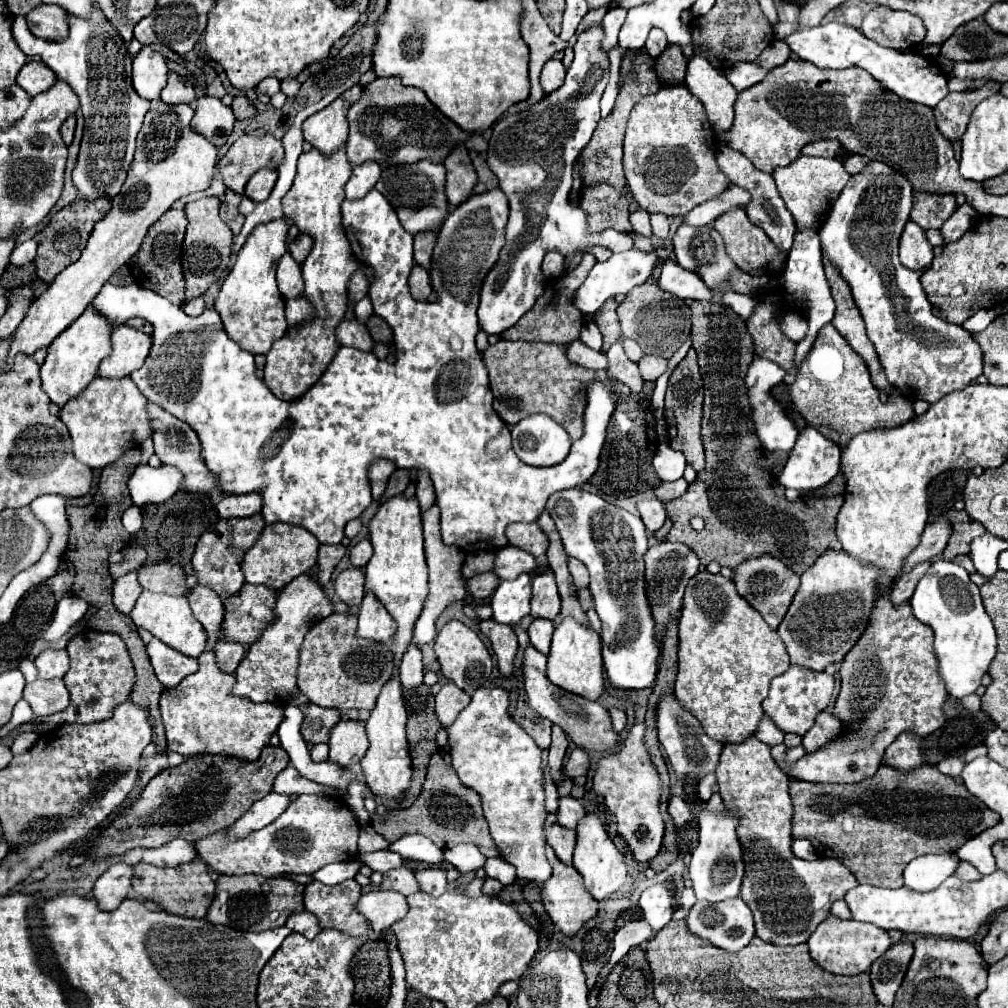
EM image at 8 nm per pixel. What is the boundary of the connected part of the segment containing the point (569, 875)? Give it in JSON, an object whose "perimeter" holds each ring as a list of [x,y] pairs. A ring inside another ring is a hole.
{"perimeter":[[[546,846],[546,856],[548,856],[548,862],[552,866],[552,876],[542,886],[542,904],[548,912],[548,916],[552,918],[552,922],[562,930],[562,934],[574,936],[582,928],[584,922],[588,922],[590,918],[596,916],[598,902],[594,902],[590,892],[582,886],[582,876],[578,876],[574,866],[562,864],[550,846]]]}

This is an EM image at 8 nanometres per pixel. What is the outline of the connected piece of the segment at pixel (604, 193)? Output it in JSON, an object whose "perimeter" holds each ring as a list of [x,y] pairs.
{"perimeter":[[[590,184],[582,188],[580,208],[586,212],[588,230],[602,232],[614,228],[618,232],[632,232],[628,222],[628,206],[632,202],[630,192],[620,192],[610,184]]]}

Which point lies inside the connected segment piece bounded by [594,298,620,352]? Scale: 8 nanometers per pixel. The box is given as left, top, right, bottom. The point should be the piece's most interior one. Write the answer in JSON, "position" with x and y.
{"position":[606,318]}

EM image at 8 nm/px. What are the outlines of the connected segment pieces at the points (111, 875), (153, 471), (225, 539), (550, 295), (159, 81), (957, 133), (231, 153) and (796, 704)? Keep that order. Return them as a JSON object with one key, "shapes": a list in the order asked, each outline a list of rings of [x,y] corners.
{"shapes":[[[[120,862],[108,868],[108,872],[104,872],[96,880],[92,890],[92,896],[98,902],[98,908],[104,912],[116,910],[122,904],[122,900],[128,898],[130,884],[132,884],[132,866]]],[[[140,464],[128,480],[128,488],[136,506],[162,504],[178,492],[182,480],[182,472],[174,466],[160,464],[158,468],[150,468],[150,464]]],[[[260,514],[250,516],[250,518],[222,518],[222,520],[218,520],[214,530],[204,532],[196,544],[192,564],[194,564],[194,570],[198,576],[198,584],[214,588],[222,600],[240,592],[240,588],[244,584],[244,576],[240,570],[242,558],[256,544],[256,540],[260,538],[264,528],[266,528],[266,522]]],[[[584,254],[580,266],[574,272],[566,272],[564,276],[550,280],[546,284],[546,292],[536,300],[534,308],[510,330],[506,330],[502,334],[502,338],[506,340],[526,340],[526,342],[554,342],[554,344],[570,344],[574,340],[578,340],[582,326],[586,324],[586,318],[582,316],[580,310],[576,310],[570,304],[570,296],[574,294],[574,290],[580,288],[580,284],[586,280],[588,272],[592,270],[592,266],[596,264],[596,258],[592,254]]],[[[144,46],[134,56],[132,82],[136,92],[142,98],[148,98],[148,100],[160,98],[160,92],[166,86],[166,74],[168,74],[166,58],[152,46]]],[[[986,82],[980,90],[974,92],[950,92],[936,108],[936,120],[938,120],[938,128],[940,132],[948,138],[948,140],[960,140],[962,134],[966,132],[968,120],[976,108],[976,104],[998,92],[998,84],[996,82]]],[[[270,134],[262,138],[240,136],[224,154],[224,158],[220,158],[218,172],[228,190],[244,194],[244,186],[250,176],[260,168],[278,168],[282,156],[282,142]]],[[[790,666],[788,672],[772,680],[770,694],[764,700],[764,712],[778,724],[782,732],[804,736],[812,728],[816,716],[830,704],[832,690],[834,690],[834,676],[826,672],[810,672]]]]}

